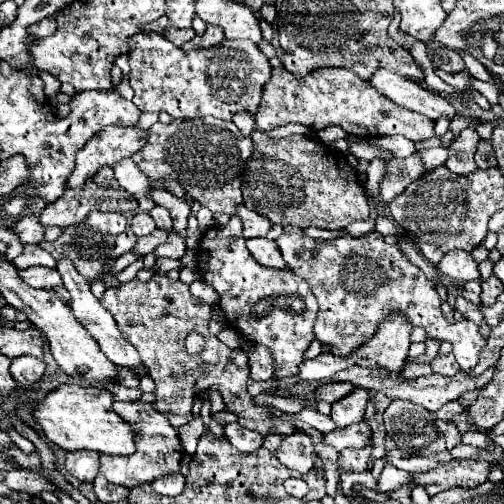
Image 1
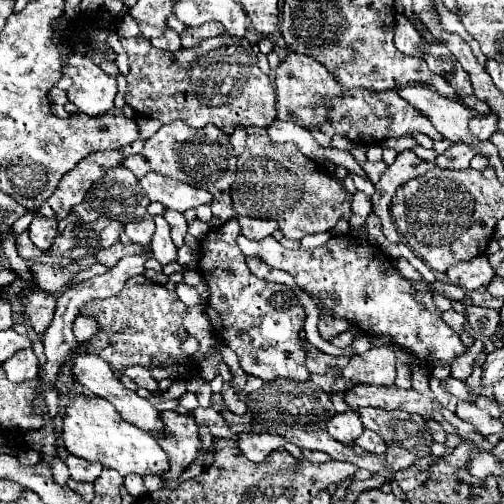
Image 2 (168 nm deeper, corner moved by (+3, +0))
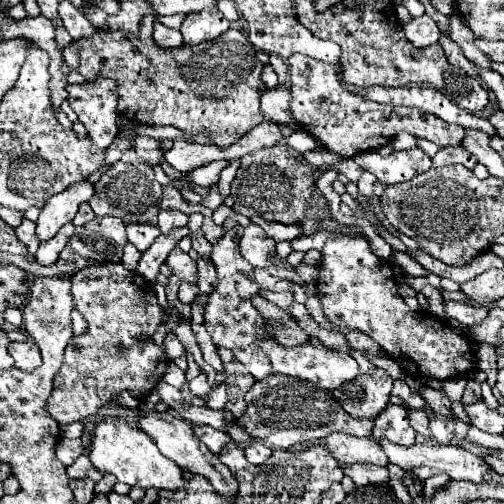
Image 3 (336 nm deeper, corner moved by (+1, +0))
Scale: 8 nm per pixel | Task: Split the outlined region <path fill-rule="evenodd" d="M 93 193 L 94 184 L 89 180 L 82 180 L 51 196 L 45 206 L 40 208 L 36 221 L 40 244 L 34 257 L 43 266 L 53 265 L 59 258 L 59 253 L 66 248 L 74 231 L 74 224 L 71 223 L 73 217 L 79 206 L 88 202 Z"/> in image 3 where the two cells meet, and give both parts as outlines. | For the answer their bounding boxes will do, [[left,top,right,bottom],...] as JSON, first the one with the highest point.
[[36,180,94,241],[34,223,74,266]]

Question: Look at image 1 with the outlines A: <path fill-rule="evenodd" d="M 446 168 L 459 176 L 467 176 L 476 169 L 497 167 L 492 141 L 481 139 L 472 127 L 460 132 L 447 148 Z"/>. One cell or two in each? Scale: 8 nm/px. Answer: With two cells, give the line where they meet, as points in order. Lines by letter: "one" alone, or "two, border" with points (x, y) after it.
A: two, border (480, 138), (476, 142), (474, 152), (475, 166), (477, 168)

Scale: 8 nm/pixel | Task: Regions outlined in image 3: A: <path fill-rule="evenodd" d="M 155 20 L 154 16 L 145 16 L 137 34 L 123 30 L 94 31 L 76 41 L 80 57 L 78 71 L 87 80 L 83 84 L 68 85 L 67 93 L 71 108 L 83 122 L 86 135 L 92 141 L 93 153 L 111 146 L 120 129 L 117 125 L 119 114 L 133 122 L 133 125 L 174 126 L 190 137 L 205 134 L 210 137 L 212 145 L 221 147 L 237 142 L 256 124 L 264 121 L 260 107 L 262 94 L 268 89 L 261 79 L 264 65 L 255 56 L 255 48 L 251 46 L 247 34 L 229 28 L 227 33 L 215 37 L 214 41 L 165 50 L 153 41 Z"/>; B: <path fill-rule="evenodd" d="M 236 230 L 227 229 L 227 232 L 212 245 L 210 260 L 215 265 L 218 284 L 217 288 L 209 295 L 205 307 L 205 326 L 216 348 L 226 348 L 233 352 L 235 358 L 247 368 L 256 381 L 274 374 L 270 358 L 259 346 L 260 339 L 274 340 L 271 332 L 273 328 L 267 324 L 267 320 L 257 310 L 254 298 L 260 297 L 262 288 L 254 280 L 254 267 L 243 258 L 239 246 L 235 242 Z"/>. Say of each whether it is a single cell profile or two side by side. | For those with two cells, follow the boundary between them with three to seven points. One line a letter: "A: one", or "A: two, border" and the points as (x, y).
A: two, border (87, 79), (104, 76), (112, 77), (117, 82), (117, 110), (120, 113)
B: one

